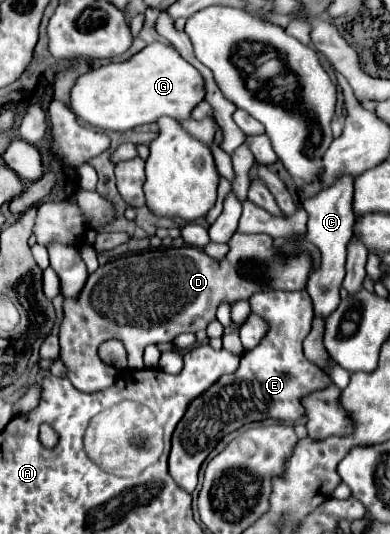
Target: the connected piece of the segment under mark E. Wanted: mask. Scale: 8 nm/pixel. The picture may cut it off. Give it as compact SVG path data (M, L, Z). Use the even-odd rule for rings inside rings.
M305 289L301 291L261 291L251 299L251 311L267 319L269 333L261 343L247 351L239 369L233 375L223 375L203 395L193 399L177 423L171 437L169 473L179 487L193 493L197 487L197 473L205 457L215 445L239 427L255 421L299 421L305 417L301 399L309 393L321 391L331 385L331 379L303 355L301 343L307 337L313 321L313 303Z

